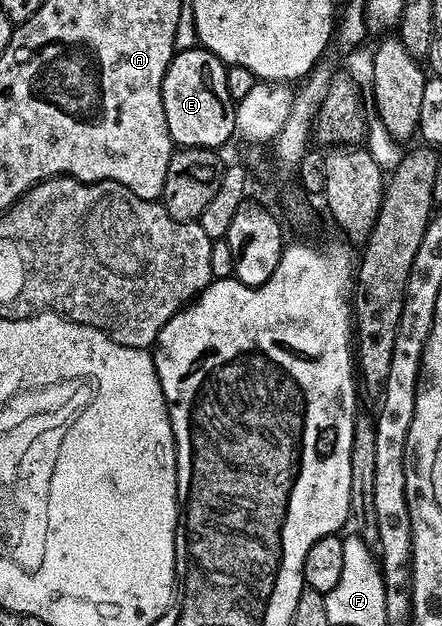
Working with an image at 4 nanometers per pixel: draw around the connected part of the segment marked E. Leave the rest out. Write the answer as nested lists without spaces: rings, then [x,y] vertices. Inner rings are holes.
[[[201,47],[177,52],[163,79],[163,108],[175,146],[221,150],[237,134],[235,104],[230,97],[227,64]]]

